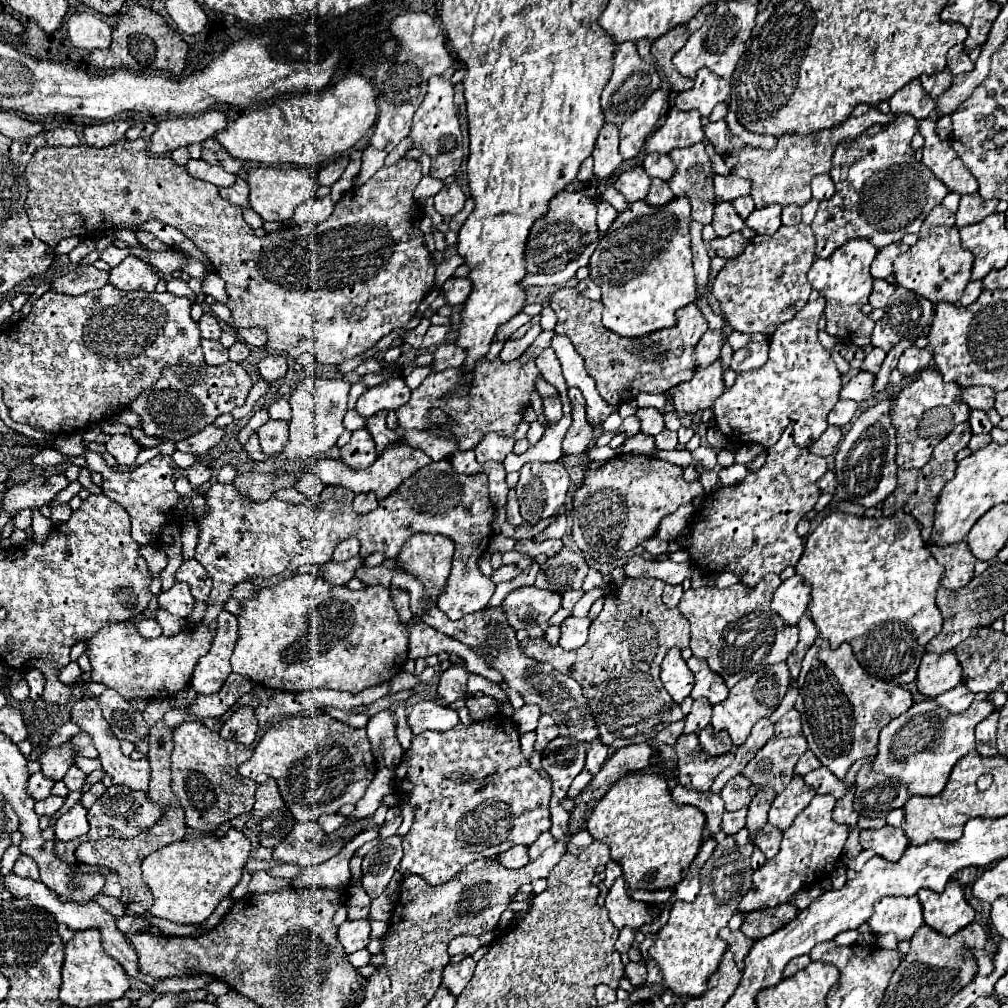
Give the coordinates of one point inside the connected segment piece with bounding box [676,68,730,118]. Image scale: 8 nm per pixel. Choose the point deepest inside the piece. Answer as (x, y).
(708, 90)

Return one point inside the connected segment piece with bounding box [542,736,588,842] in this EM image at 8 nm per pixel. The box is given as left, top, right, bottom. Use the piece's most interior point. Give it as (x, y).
(562, 760)

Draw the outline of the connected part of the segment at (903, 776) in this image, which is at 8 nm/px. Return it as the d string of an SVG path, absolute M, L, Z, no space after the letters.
M934 700L912 704L906 714L894 718L886 728L880 730L878 754L872 760L872 770L898 778L908 786L910 796L938 796L950 776L952 766L974 750L974 728L994 710L990 700L974 700L970 708L958 716L948 714Z

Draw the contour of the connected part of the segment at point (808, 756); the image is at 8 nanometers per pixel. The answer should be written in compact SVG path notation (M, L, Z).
M806 750L806 752L800 756L794 774L806 776L808 772L812 772L812 770L816 770L816 768L820 768L820 766L822 766L822 764L820 764L818 760L814 760L814 752L812 752L812 750Z

